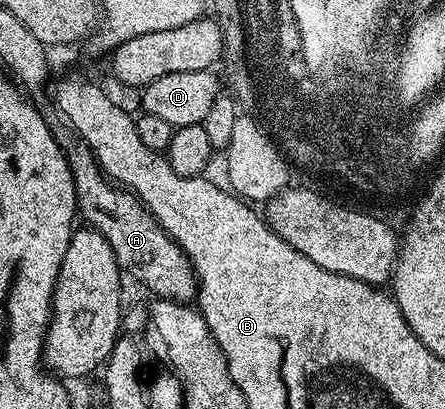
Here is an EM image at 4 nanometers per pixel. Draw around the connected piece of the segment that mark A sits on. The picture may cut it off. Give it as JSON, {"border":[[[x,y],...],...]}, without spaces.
{"border":[[[77,146],[78,148],[65,149],[66,160],[70,164],[72,170],[72,178],[74,179],[74,189],[76,190],[76,198],[78,199],[78,212],[80,213],[87,225],[98,231],[107,240],[115,255],[116,262],[119,267],[124,270],[125,275],[131,276],[134,280],[139,280],[144,287],[150,292],[155,292],[155,297],[164,300],[177,300],[179,302],[190,302],[198,295],[198,275],[194,273],[192,262],[184,254],[184,250],[179,244],[171,238],[168,233],[160,226],[160,222],[147,212],[138,197],[133,192],[111,182],[104,175],[98,166],[98,161],[90,153],[90,149],[85,146]]]}

